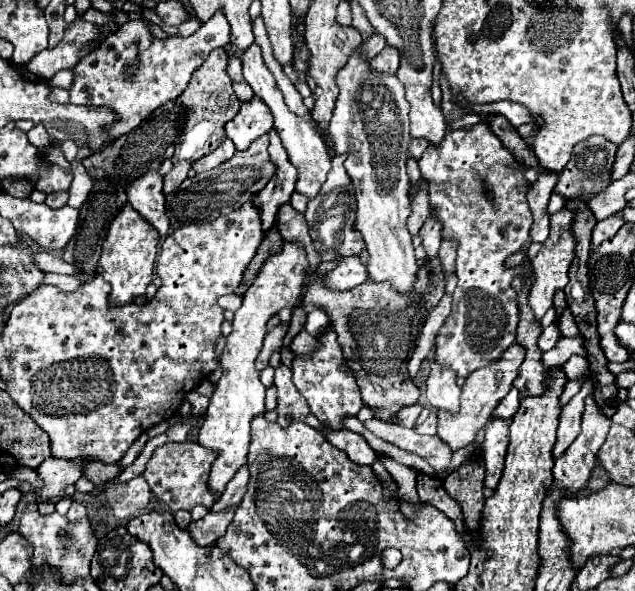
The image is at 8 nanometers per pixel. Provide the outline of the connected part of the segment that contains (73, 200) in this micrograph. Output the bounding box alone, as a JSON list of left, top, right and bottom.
[67,164,93,208]

